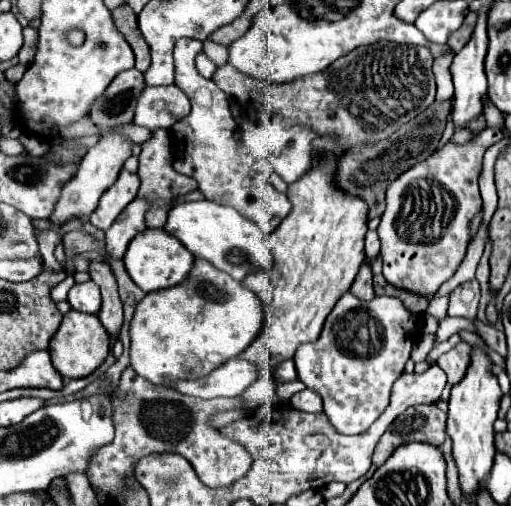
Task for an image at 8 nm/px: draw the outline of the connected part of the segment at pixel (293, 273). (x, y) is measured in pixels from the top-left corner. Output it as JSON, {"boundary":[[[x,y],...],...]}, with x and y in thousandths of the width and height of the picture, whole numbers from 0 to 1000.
{"boundary":[[[622,273],[614,285],[638,300],[638,316],[560,375],[571,415],[528,466],[528,490],[540,510],[536,530],[528,538],[493,538],[474,553],[474,565],[505,585],[517,609],[517,636],[509,660],[466,708],[501,715],[509,743],[528,743],[548,715],[575,708],[587,680],[614,676],[626,664],[638,625],[654,613],[669,581],[685,573],[716,510],[712,462],[720,458],[720,407],[705,391],[669,383],[650,364],[650,336],[669,304],[658,296],[658,281]]]}

